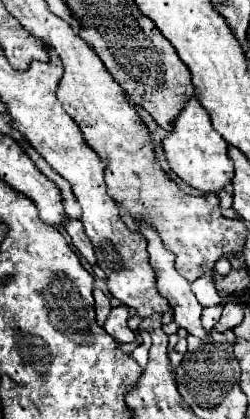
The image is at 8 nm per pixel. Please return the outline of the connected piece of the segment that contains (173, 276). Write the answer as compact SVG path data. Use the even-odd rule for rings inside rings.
M141 226L141 234L143 234L143 236L147 238L147 242L149 242L147 250L149 250L149 256L151 256L151 266L153 266L155 272L157 272L157 288L159 288L161 296L165 296L165 298L169 300L169 304L171 304L171 308L173 308L173 318L175 318L175 322L177 322L181 328L185 328L189 334L201 338L203 342L209 342L209 332L201 326L201 320L199 320L203 306L195 300L195 294L191 292L191 284L175 270L175 258L173 258L173 254L171 254L169 250L165 250L165 246L163 246L159 234L157 234L153 228Z

